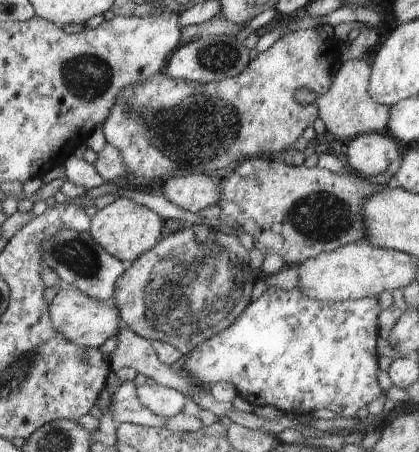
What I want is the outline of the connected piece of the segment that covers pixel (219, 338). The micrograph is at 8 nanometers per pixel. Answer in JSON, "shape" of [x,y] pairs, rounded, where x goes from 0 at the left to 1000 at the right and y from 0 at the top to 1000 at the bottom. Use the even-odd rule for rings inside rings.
{"shape":[[[640,635],[606,668],[582,684],[578,699],[566,704],[558,717],[542,721],[525,737],[516,737],[501,752],[492,752],[477,761],[473,772],[458,772],[453,781],[439,783],[437,816],[465,838],[487,858],[504,858],[518,845],[549,845],[558,850],[568,876],[594,889],[597,903],[611,898],[654,898],[663,907],[673,907],[690,923],[711,923],[714,918],[740,918],[740,912],[778,903],[792,907],[807,923],[838,927],[850,920],[854,907],[874,903],[888,885],[897,885],[912,872],[907,850],[897,841],[897,823],[902,823],[902,801],[897,801],[897,757],[902,757],[902,721],[897,721],[897,704],[907,695],[907,670],[902,655],[869,657],[862,662],[831,662],[807,668],[773,668],[740,659],[723,642],[711,635],[692,642],[673,642],[671,637]]]}

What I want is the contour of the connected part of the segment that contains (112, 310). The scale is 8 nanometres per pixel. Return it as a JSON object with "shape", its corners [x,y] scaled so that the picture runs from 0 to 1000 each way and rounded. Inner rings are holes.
{"shape":[[[158,628],[122,666],[119,699],[134,730],[143,732],[177,761],[200,770],[236,770],[246,757],[253,757],[258,746],[274,746],[296,726],[284,686],[272,677],[272,670],[253,673],[248,666],[215,659],[208,650]]]}

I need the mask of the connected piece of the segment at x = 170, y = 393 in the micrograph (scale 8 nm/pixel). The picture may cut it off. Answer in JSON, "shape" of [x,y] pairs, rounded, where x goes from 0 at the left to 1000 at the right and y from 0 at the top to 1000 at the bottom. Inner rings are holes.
{"shape":[[[377,847],[327,856],[325,876],[348,903],[394,927],[432,912],[439,892],[453,878],[411,856]]]}

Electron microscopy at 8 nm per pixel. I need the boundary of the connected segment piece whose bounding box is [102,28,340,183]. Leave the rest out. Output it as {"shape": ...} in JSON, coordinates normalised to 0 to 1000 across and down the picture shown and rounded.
{"shape":[[[754,64],[711,66],[692,75],[678,75],[635,113],[623,115],[606,133],[599,133],[599,142],[578,162],[547,175],[499,184],[432,179],[413,175],[394,157],[384,157],[363,168],[358,177],[344,179],[341,186],[303,190],[277,217],[277,226],[267,230],[263,259],[253,261],[255,270],[246,270],[243,296],[248,296],[255,319],[274,323],[289,336],[305,381],[313,381],[325,392],[341,394],[344,405],[348,405],[348,398],[365,400],[368,394],[389,394],[391,403],[401,403],[408,394],[420,394],[420,387],[451,387],[473,381],[496,383],[501,389],[527,389],[535,383],[556,378],[573,363],[573,356],[589,354],[589,350],[649,350],[649,341],[678,343],[680,334],[697,332],[702,314],[721,301],[721,292],[759,261],[754,228],[718,235],[702,219],[702,204],[711,195],[737,195],[754,208],[773,208],[790,188],[792,144],[797,137],[809,135],[804,126],[809,117],[804,93],[811,88],[800,82],[788,88],[764,88],[759,75],[754,75]]]}

